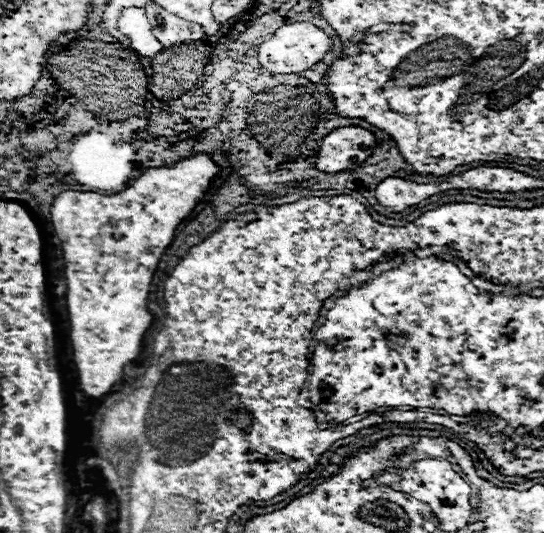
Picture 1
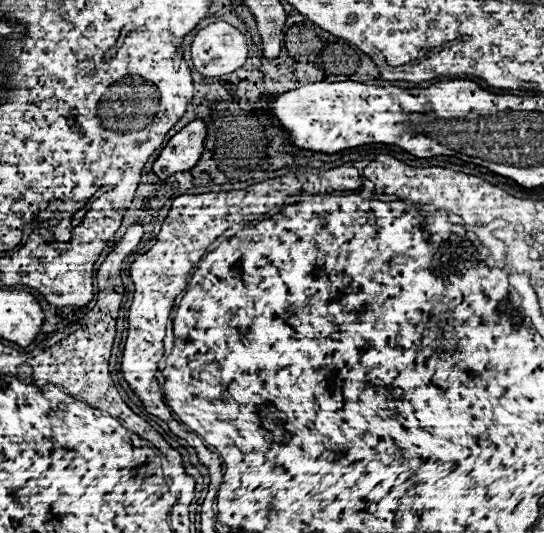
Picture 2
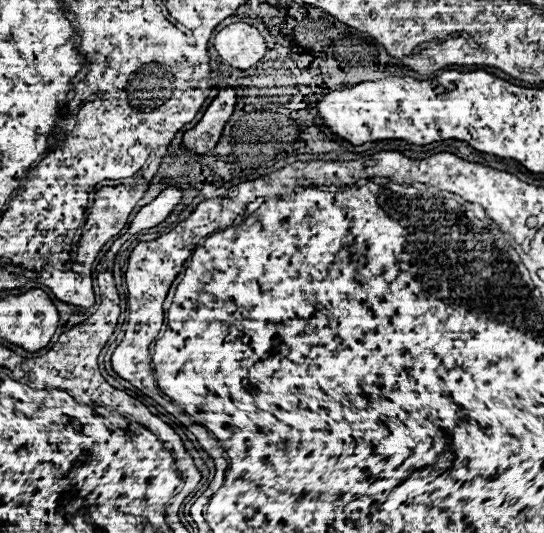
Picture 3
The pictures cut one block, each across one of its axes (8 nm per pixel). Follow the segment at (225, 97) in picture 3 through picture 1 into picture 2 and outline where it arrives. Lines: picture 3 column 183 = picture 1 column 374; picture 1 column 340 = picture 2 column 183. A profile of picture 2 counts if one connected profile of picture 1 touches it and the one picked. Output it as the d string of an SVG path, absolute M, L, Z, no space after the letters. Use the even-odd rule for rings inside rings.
M202 120L190 122L170 138L162 154L156 158L152 172L158 174L160 178L168 178L174 172L190 170L202 156L204 140L206 140L206 124Z

